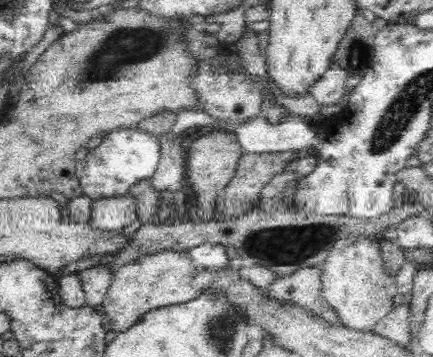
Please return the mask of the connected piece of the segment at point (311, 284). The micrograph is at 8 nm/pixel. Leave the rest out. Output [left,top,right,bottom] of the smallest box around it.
[267,267,338,324]

